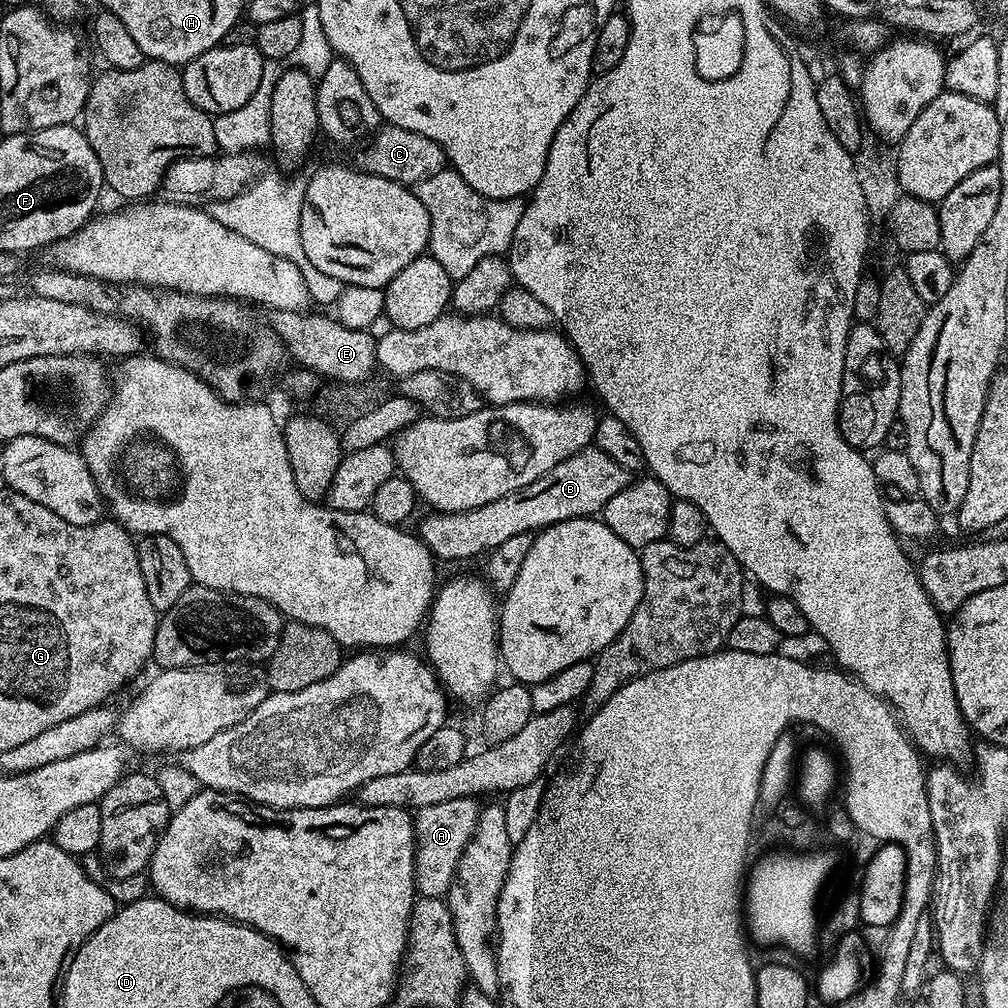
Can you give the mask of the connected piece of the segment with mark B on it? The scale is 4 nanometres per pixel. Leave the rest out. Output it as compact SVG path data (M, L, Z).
M596 447L584 448L566 458L566 462L558 462L554 470L530 482L530 486L506 494L486 506L465 512L428 514L432 516L426 517L418 529L420 539L437 561L468 560L471 556L483 557L495 552L502 542L514 538L514 534L535 533L563 520L592 518L603 513L606 502L610 502L618 490L626 490L630 475L610 453Z

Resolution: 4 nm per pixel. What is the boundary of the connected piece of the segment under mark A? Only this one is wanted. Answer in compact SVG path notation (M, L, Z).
M473 797L451 799L426 806L415 813L416 825L416 891L426 898L447 897L456 877L458 862L480 821L481 805Z

